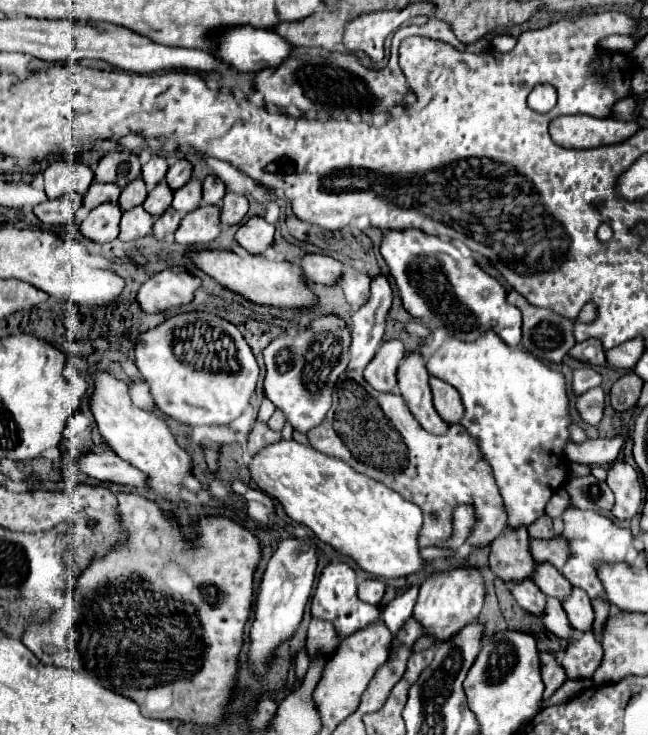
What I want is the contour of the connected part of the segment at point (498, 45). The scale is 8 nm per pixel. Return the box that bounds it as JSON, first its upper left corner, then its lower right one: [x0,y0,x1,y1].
[492,36,516,52]

